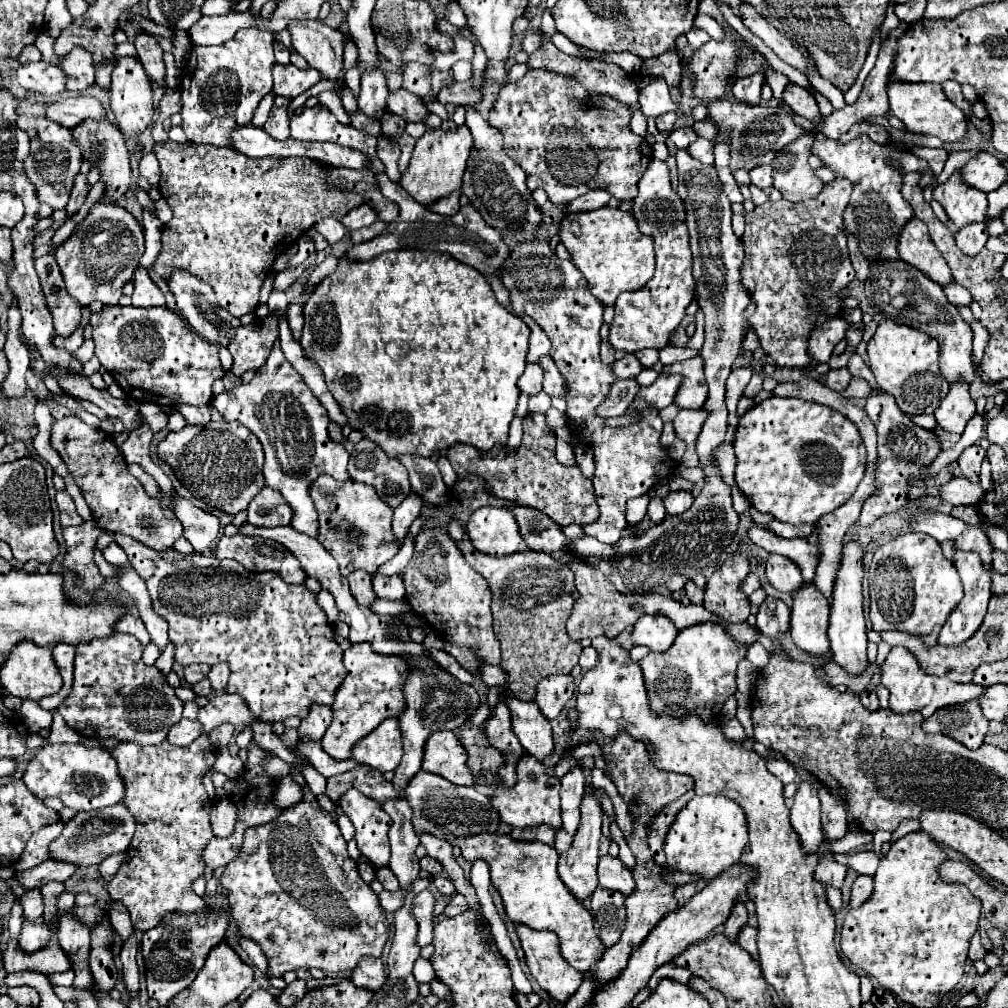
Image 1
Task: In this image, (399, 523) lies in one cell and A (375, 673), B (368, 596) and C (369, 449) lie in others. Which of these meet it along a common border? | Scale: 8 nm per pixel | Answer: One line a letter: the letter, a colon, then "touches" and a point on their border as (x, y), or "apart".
A: apart
B: apart
C: touches (402, 501)

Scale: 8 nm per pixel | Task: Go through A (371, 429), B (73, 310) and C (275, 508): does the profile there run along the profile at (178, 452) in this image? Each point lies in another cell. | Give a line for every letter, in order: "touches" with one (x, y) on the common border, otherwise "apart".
A: apart
B: apart
C: touches (254, 496)

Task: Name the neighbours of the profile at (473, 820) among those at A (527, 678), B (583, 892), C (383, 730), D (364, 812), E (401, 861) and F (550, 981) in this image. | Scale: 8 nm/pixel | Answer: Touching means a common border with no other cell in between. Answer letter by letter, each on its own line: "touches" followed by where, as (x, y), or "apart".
A: apart
B: touches (564, 882)
C: touches (371, 767)
D: touches (367, 796)
E: touches (410, 808)
F: touches (558, 942)

